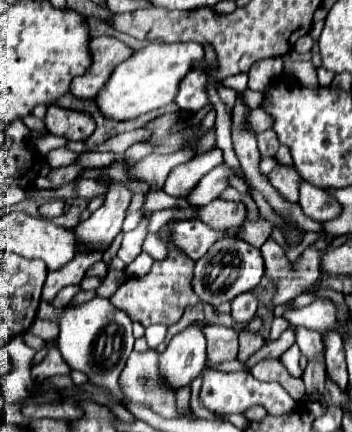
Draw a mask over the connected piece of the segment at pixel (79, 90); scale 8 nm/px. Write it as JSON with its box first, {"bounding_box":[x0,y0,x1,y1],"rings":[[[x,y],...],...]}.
{"bounding_box":[69,36,133,100],"rings":[[[101,36],[89,42],[89,54],[93,58],[93,66],[89,66],[81,78],[73,78],[69,86],[69,92],[79,100],[91,100],[101,90],[101,86],[105,86],[113,68],[127,60],[133,52],[121,40]]]}

